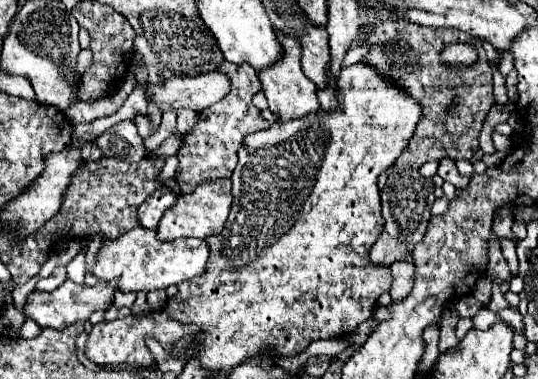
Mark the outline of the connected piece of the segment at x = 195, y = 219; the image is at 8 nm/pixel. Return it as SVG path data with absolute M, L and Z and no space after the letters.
M214 179L204 181L192 193L180 195L178 201L162 215L160 219L160 241L174 241L180 237L198 237L204 239L208 235L220 233L226 223L228 211L232 205L232 181L230 179Z

